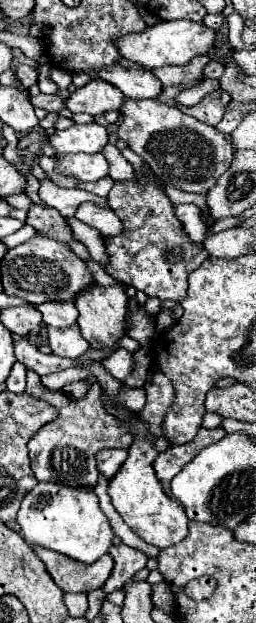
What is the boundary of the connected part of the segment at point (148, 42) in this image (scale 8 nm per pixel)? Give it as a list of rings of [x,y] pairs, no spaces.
[[[159,21],[155,25],[149,25],[141,33],[127,33],[121,39],[115,41],[117,51],[121,51],[121,57],[143,65],[147,69],[167,67],[167,65],[185,65],[195,55],[209,53],[209,49],[215,45],[215,31],[207,29],[203,23],[195,21]]]

